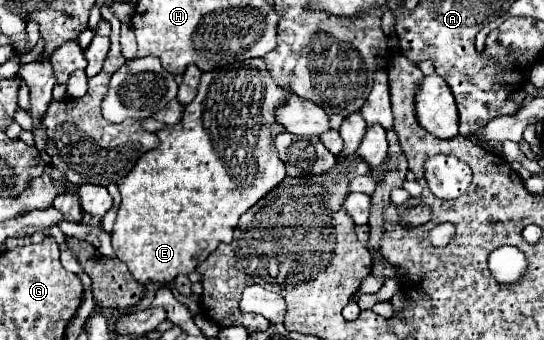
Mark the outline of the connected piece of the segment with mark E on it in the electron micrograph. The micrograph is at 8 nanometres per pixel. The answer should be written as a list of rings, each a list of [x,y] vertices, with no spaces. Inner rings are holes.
[[[251,60],[247,66],[235,64],[235,76],[233,78],[221,76],[217,70],[205,72],[201,76],[201,80],[199,80],[199,90],[197,90],[195,100],[189,106],[185,106],[185,110],[183,110],[183,118],[173,126],[163,126],[161,130],[157,130],[157,138],[161,140],[159,148],[145,152],[137,160],[133,170],[119,182],[121,210],[117,214],[117,220],[115,220],[115,226],[113,226],[113,232],[111,232],[111,244],[113,244],[113,250],[115,250],[117,258],[127,264],[129,272],[133,274],[133,278],[137,282],[141,282],[141,284],[147,284],[147,282],[171,282],[177,274],[191,274],[217,248],[219,242],[231,242],[233,240],[233,230],[237,228],[239,218],[251,206],[255,206],[267,192],[271,192],[279,182],[285,180],[285,166],[283,166],[283,162],[279,158],[279,152],[275,150],[275,136],[285,132],[285,128],[277,122],[275,110],[277,110],[277,106],[281,106],[285,102],[287,94],[291,94],[291,90],[287,86],[279,86],[277,82],[273,82],[273,76],[271,76],[269,70],[265,70],[265,74],[263,74],[263,66],[257,60]],[[197,102],[203,102],[203,108],[199,108]]]

